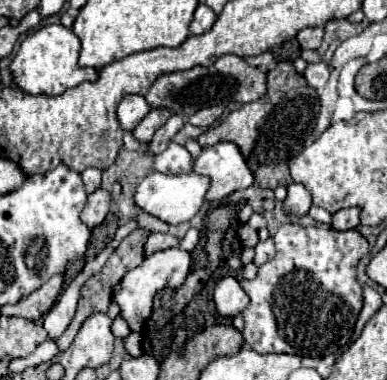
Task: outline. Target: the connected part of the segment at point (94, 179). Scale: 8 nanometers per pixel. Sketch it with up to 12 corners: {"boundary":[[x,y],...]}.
{"boundary":[[86,168],[80,176],[84,180],[86,194],[100,186],[98,168]]}

